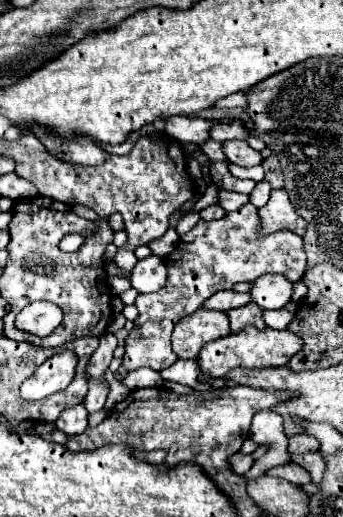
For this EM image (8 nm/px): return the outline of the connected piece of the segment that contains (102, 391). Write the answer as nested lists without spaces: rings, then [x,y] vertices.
[[[91,381],[91,383],[89,383],[89,393],[87,393],[83,405],[87,407],[89,413],[95,413],[95,411],[103,409],[107,395],[109,395],[109,385],[101,385],[101,383]]]

